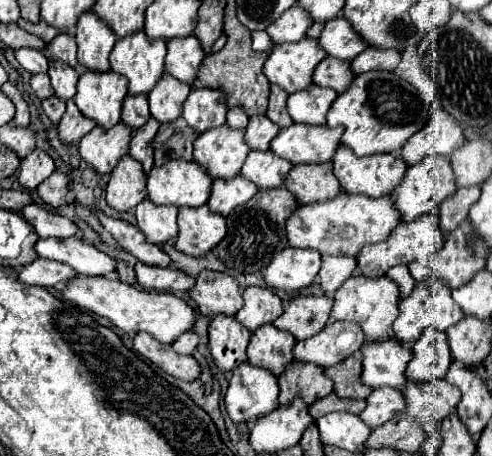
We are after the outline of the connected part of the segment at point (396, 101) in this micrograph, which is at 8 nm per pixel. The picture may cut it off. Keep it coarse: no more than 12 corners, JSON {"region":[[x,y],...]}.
{"region":[[395,72],[339,94],[327,126],[359,158],[399,154],[431,116]]}

